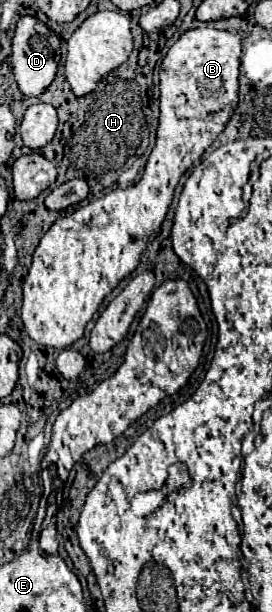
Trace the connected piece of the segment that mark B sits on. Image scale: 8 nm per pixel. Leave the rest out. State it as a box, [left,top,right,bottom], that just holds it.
[21,27,241,349]

